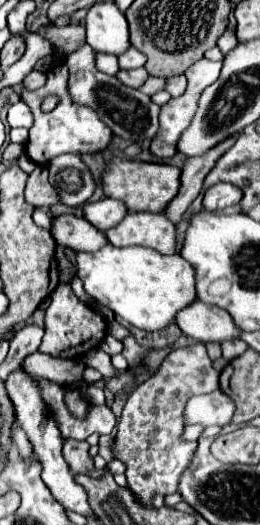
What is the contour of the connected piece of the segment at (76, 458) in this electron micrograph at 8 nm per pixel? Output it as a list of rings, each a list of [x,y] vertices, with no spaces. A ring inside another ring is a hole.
[[[66,440],[64,442],[64,460],[68,462],[68,466],[74,474],[86,474],[92,478],[99,478],[104,474],[105,469],[95,469],[94,460],[88,454],[88,448],[90,448],[88,442]]]

